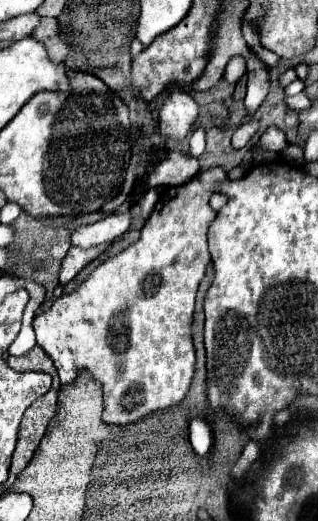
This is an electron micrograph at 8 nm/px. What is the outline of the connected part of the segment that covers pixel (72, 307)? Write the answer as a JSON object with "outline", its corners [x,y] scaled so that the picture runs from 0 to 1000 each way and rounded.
{"outline":[[[667,321],[629,328],[579,355],[522,359],[472,420],[447,436],[440,459],[308,509],[239,559],[182,570],[145,601],[107,612],[119,662],[170,693],[195,739],[233,735],[245,712],[277,712],[321,735],[321,804],[346,816],[421,812],[478,789],[560,777],[591,754],[616,693],[597,624],[616,559],[660,509],[654,436],[679,417],[679,405],[660,401],[660,378],[679,355],[711,344],[717,336],[698,321]]]}

